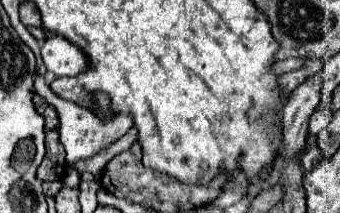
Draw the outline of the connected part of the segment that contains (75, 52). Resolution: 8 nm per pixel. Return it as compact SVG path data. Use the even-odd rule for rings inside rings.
M60 35L48 37L44 41L42 59L46 69L54 73L54 77L74 77L88 69L88 59L82 49Z

